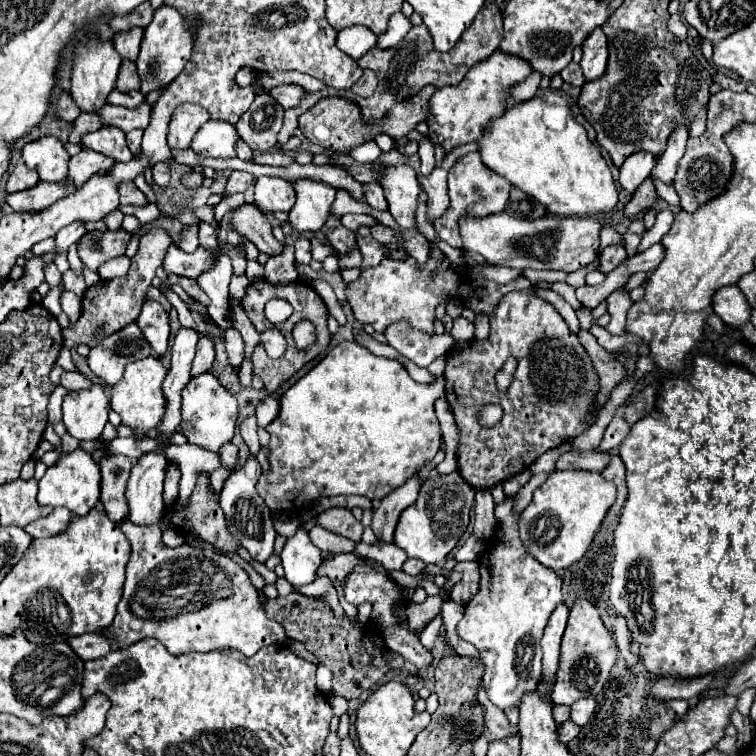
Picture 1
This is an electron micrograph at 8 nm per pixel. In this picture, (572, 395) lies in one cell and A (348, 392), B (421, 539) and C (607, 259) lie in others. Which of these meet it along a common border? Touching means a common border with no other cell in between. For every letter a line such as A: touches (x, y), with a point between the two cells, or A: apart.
A: touches (444, 385)
B: touches (465, 480)
C: apart

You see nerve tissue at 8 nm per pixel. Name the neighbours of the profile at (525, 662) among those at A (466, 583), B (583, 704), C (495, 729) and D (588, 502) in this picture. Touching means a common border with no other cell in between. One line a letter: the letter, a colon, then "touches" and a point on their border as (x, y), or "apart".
A: touches (479, 583)
B: apart
C: touches (490, 699)
D: touches (527, 548)

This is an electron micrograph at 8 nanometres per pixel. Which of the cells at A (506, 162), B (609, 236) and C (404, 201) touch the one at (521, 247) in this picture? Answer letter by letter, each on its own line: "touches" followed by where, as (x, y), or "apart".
A: touches (571, 216)
B: touches (599, 240)
C: apart

